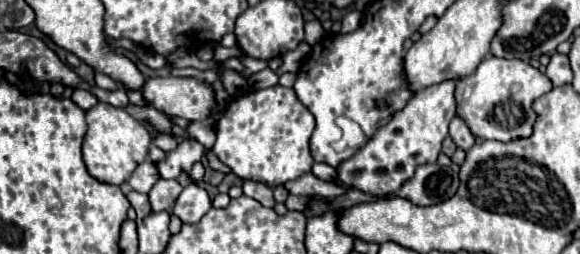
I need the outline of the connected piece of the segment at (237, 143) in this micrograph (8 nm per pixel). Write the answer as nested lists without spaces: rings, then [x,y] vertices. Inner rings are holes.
[[[273,85],[267,89],[253,89],[237,99],[233,99],[221,119],[217,121],[217,141],[213,153],[241,179],[265,181],[269,185],[279,185],[289,179],[299,179],[309,173],[313,167],[313,155],[309,151],[309,139],[315,129],[315,117],[311,111],[297,99],[295,91],[283,85]]]

